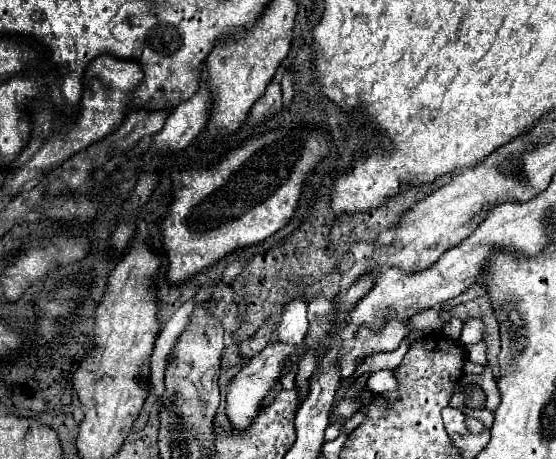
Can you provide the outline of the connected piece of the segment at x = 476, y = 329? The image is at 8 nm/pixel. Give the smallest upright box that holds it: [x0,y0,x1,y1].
[460,318,485,344]

